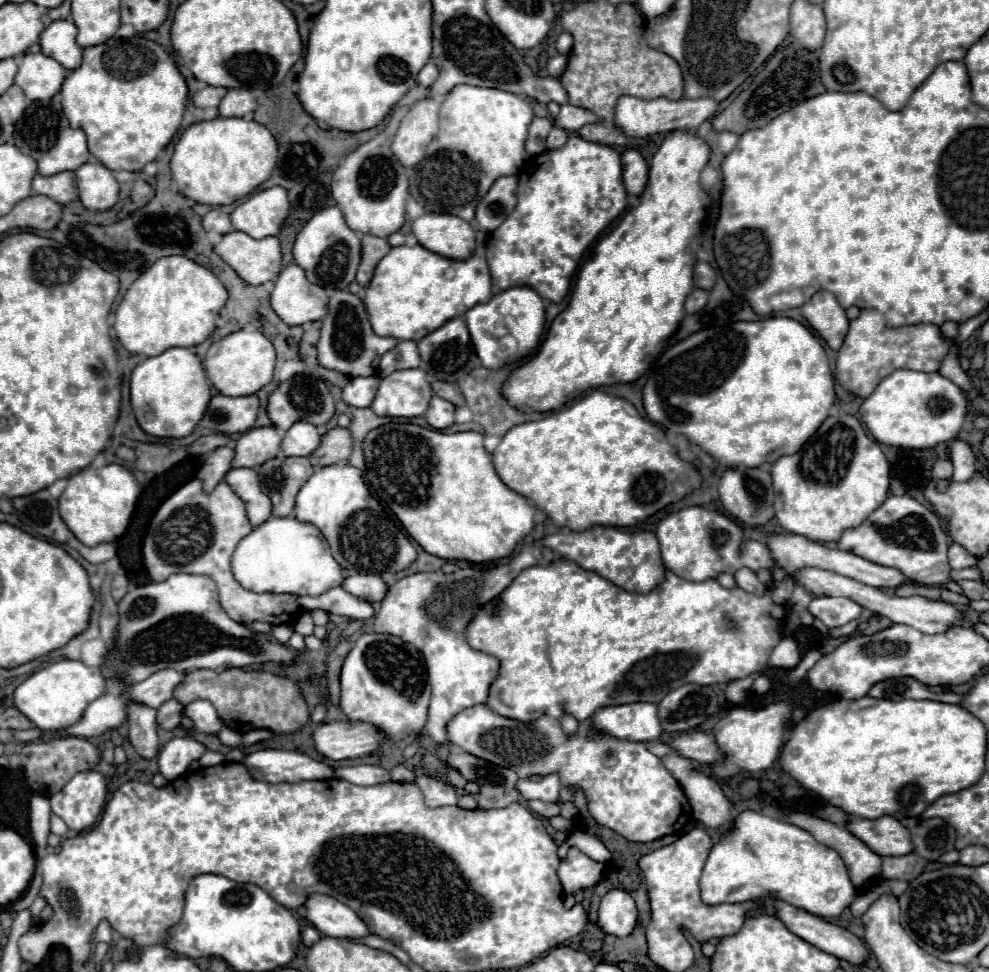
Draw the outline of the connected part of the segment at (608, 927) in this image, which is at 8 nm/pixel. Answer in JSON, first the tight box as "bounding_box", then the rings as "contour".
{"bounding_box":[595,888,637,938],"contour":[[[615,888],[601,898],[599,918],[595,924],[605,934],[613,934],[619,938],[629,936],[635,928],[635,922],[637,922],[637,906],[629,892]]]}

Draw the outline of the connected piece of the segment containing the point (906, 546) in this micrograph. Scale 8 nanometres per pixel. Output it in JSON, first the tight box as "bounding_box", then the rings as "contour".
{"bounding_box":[837,496,951,586],"contour":[[[889,496],[861,526],[845,530],[837,548],[853,552],[869,562],[897,568],[911,582],[935,586],[949,582],[949,544],[951,536],[943,520],[929,506],[909,496]]]}

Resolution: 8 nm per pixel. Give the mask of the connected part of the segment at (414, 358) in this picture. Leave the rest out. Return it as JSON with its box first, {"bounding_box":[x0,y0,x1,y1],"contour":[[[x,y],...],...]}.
{"bounding_box":[379,340,421,378],"contour":[[[411,340],[399,342],[393,350],[385,352],[379,364],[379,376],[385,378],[395,370],[405,370],[405,368],[417,368],[421,364],[421,356],[417,352],[417,344]]]}

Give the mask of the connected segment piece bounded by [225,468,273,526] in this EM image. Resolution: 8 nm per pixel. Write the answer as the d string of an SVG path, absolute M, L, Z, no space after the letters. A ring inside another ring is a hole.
M231 468L225 476L225 482L241 496L247 508L249 522L253 526L263 524L271 516L271 500L269 496L261 490L259 474L253 468Z

